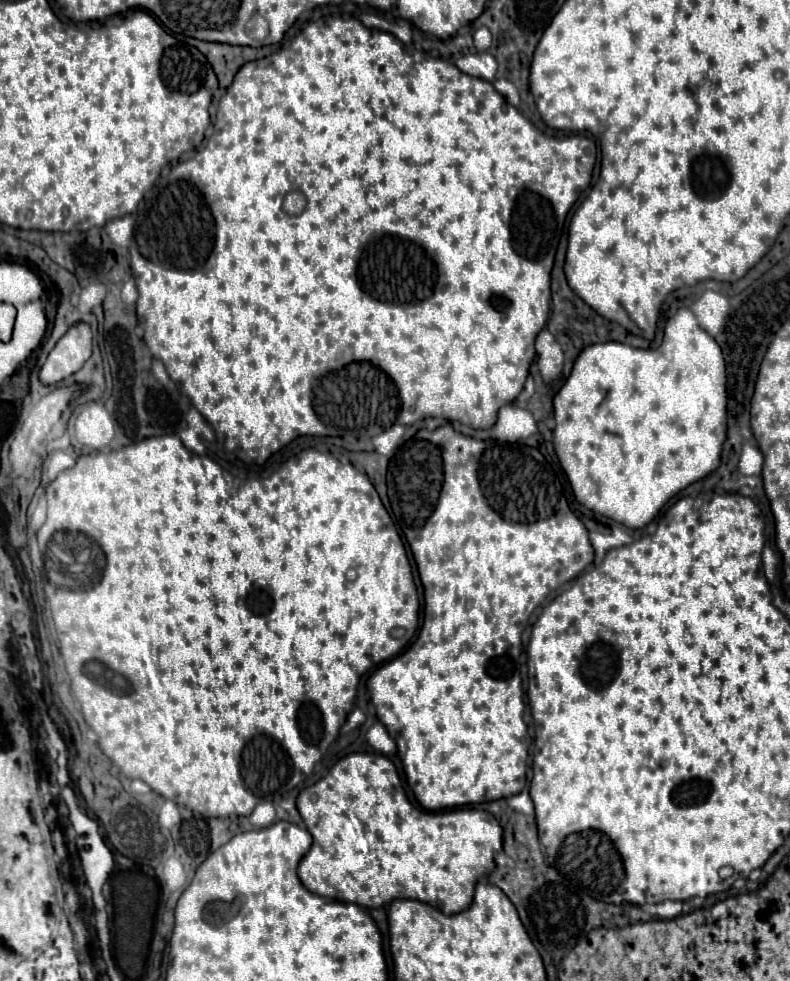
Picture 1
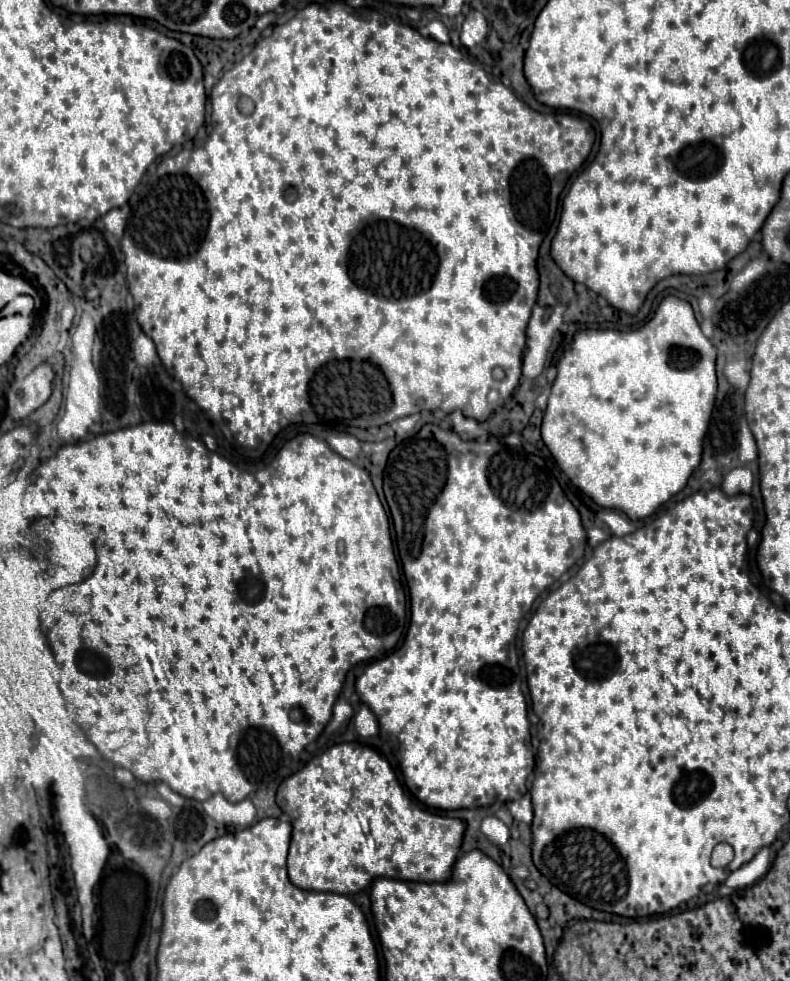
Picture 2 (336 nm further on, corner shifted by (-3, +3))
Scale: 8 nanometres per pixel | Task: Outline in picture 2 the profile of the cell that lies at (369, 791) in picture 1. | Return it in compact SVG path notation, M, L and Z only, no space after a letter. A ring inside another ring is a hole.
M343 743L311 759L301 771L285 779L277 789L277 805L291 817L293 839L289 847L289 879L299 889L357 895L377 877L437 883L449 881L461 851L465 821L429 813L415 805L399 785L387 759L361 743Z

